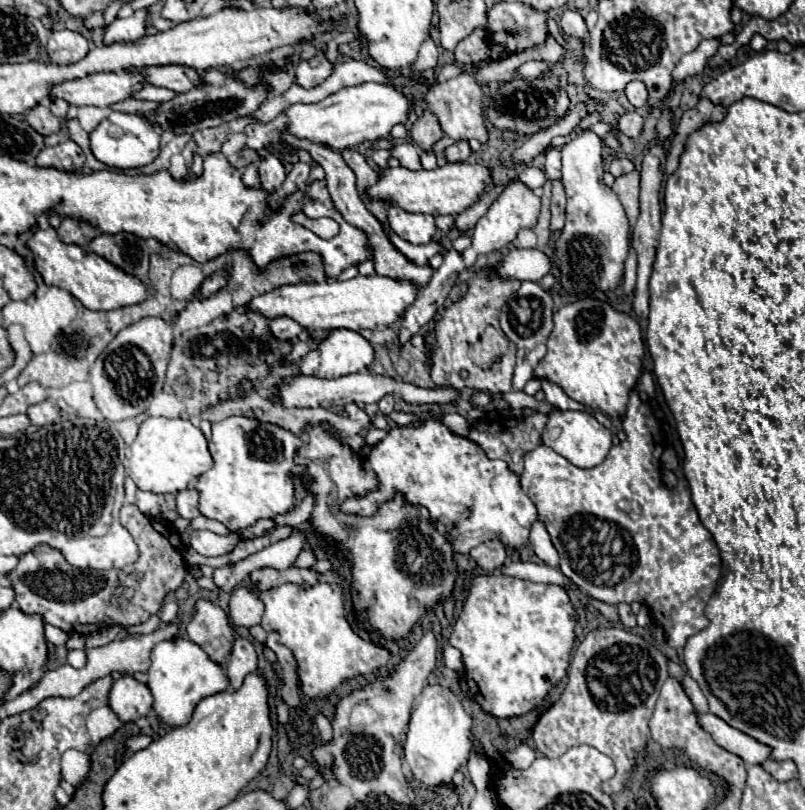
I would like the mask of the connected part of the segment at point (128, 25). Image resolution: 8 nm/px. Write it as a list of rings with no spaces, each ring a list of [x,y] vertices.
[[[147,9],[135,11],[129,19],[115,19],[107,31],[105,31],[105,45],[117,43],[117,41],[137,41],[145,35],[147,29]]]

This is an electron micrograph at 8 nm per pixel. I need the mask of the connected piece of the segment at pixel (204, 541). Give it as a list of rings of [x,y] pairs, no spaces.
[[[203,529],[203,531],[191,531],[189,533],[189,545],[197,553],[201,553],[205,557],[219,557],[219,555],[231,551],[237,545],[237,541],[239,539],[235,535],[223,537],[223,535],[217,535],[213,531],[207,531],[207,529]]]

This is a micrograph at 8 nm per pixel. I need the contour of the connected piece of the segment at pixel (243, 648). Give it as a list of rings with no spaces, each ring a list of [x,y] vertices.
[[[237,637],[231,649],[231,661],[227,665],[227,675],[233,689],[239,689],[245,675],[257,669],[257,649],[253,641],[245,637]]]

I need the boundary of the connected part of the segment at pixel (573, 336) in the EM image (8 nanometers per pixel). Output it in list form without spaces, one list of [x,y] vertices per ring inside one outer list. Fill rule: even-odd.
[[[595,297],[575,299],[563,307],[559,307],[553,321],[555,321],[555,327],[547,339],[547,355],[537,365],[535,377],[537,379],[547,377],[555,385],[559,385],[567,397],[571,397],[583,405],[589,405],[593,409],[601,409],[609,417],[623,417],[627,411],[631,387],[635,387],[635,383],[641,375],[641,359],[645,355],[639,323],[631,315],[613,309],[611,303],[599,301]]]

